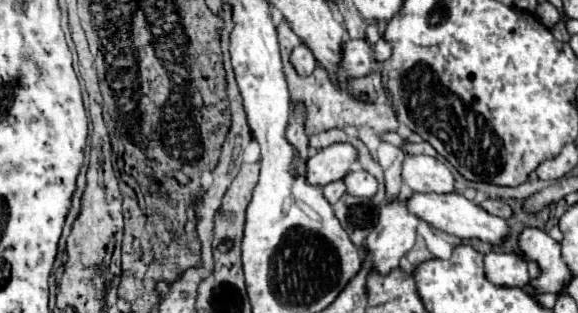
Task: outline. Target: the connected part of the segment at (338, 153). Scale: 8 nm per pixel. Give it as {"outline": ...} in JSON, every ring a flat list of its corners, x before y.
{"outline":[[339,142,331,144,307,160,307,182,315,186,325,186,329,182,341,180,351,172,351,166,357,162,357,148]]}

